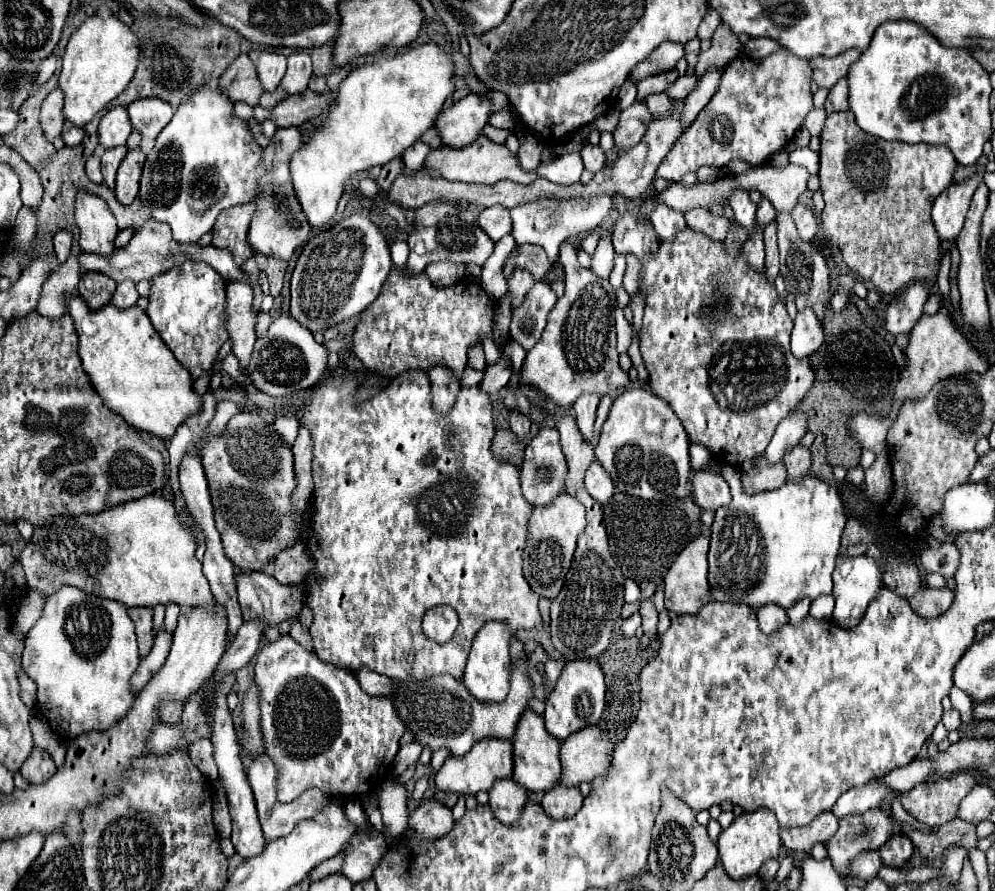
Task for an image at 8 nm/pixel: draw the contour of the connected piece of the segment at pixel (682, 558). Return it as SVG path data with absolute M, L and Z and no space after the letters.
M701 533L693 539L673 561L669 571L665 573L665 607L667 611L675 611L677 615L699 611L705 603L709 603L709 581L707 581L707 551L709 551L709 533Z

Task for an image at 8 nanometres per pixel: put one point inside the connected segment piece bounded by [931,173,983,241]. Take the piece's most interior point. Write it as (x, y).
(949, 209)

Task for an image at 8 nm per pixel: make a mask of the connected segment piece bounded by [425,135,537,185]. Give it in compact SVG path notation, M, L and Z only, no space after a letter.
M481 135L477 141L473 141L467 147L461 149L451 149L451 147L439 147L429 153L425 159L427 169L435 169L443 175L443 179L449 181L463 181L463 183L483 183L483 185L495 185L497 181L511 179L515 183L533 183L537 175L533 177L531 171L523 171L519 167L517 155L513 155L505 143L493 143L489 137Z

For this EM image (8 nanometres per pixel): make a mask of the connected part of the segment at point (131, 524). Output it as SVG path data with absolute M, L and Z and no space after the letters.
M151 493L133 501L107 505L97 515L57 515L53 521L35 527L35 533L21 551L19 561L29 589L37 589L41 595L53 595L63 585L71 585L91 595L121 601L127 607L155 607L171 601L181 607L195 607L209 605L213 601L209 583L201 571L201 561L195 557L195 549L197 543L177 521L173 503Z

